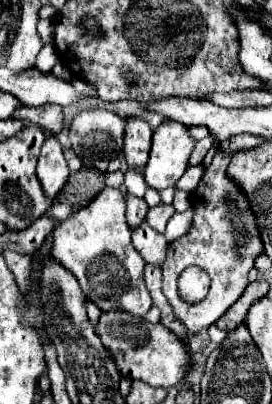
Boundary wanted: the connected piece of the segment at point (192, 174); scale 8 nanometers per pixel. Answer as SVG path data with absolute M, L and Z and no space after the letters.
M199 164L199 166L189 166L187 172L181 176L181 190L193 192L193 190L197 188L201 176L203 176L203 164Z

